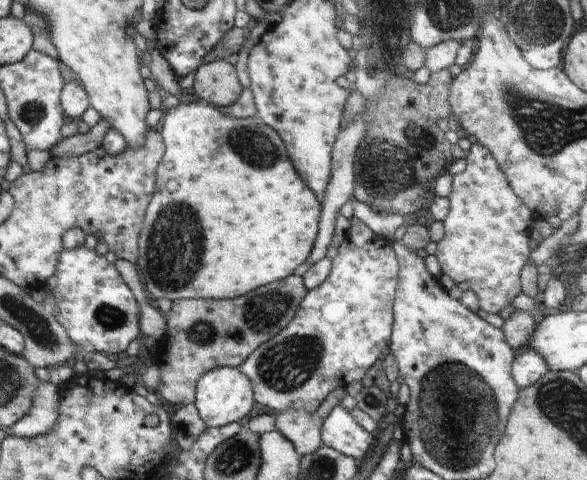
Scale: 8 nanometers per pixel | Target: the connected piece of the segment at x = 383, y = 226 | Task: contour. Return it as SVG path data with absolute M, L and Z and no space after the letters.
M353 200L354 217L360 220L371 232L382 237L386 242L393 242L393 234L404 223L400 214L384 215L375 209Z

